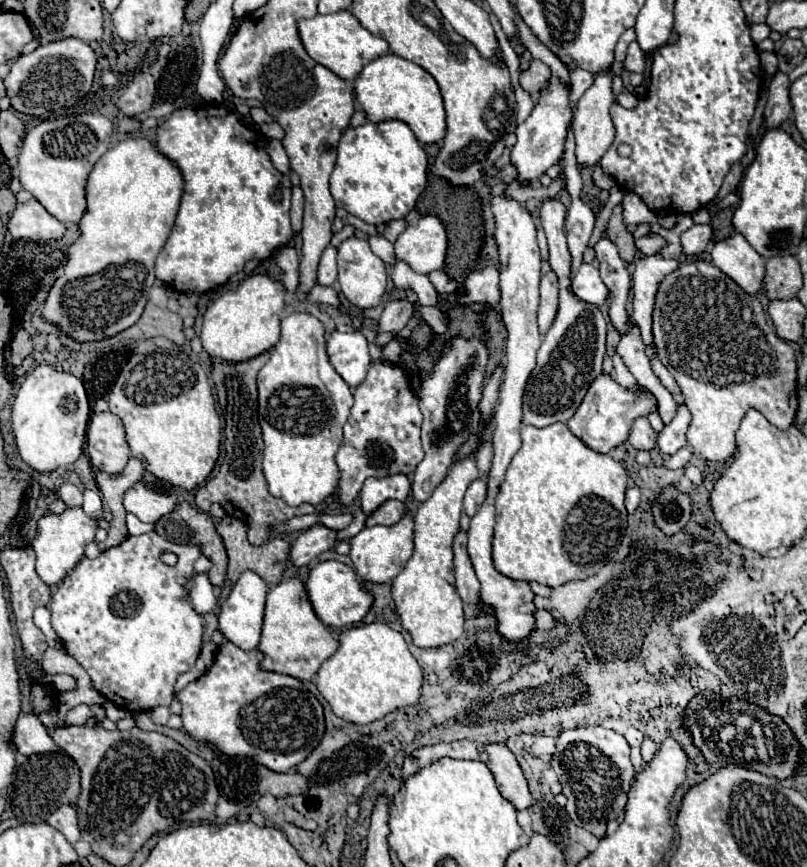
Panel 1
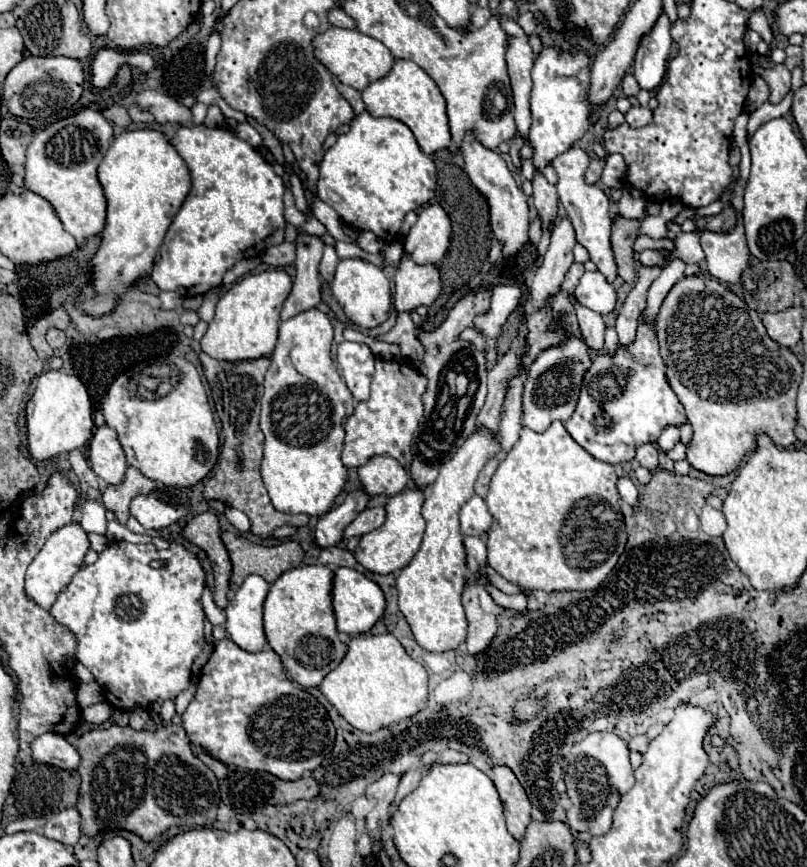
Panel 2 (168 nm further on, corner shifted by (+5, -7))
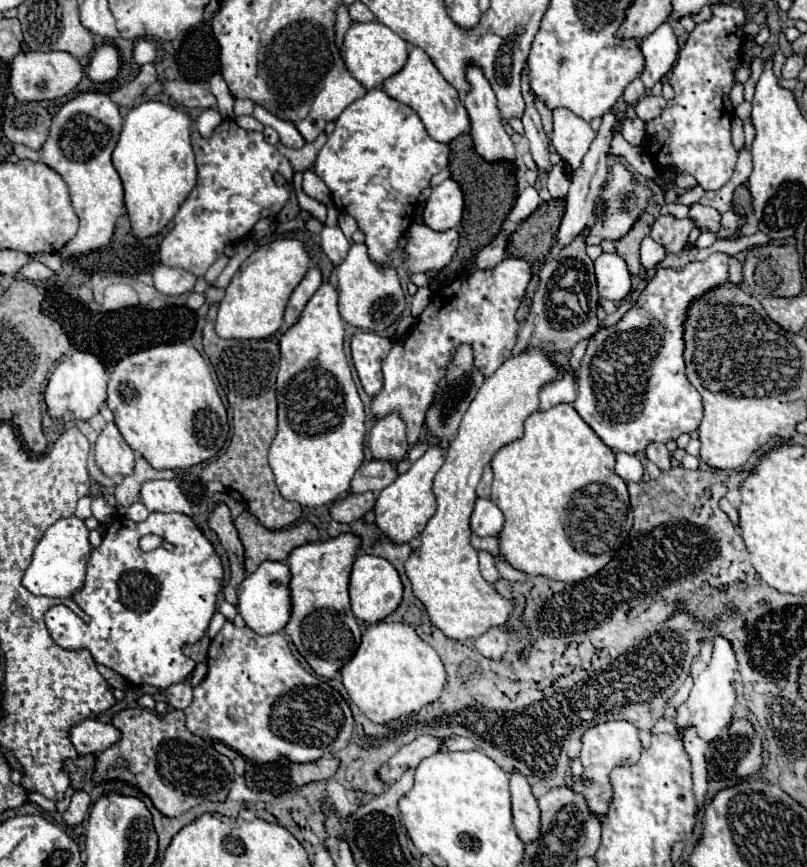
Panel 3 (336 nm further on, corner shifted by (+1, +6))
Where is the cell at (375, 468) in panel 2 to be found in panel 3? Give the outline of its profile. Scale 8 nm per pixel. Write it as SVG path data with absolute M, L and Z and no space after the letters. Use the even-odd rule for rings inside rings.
M389 413L389 417L375 421L369 433L369 449L375 459L393 463L405 459L409 443L405 437L405 423L401 421L399 413Z

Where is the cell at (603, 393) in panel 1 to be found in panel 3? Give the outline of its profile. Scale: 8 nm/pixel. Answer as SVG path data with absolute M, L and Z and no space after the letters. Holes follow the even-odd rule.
M713 253L705 261L691 261L681 269L659 267L641 291L639 299L633 303L633 307L621 317L621 321L613 327L599 329L589 339L579 369L577 401L573 403L573 407L609 449L623 453L639 453L645 451L649 443L667 443L671 439L675 441L681 433L691 433L699 427L703 419L701 395L685 377L685 317L689 305L695 299L727 283L727 261L729 255Z

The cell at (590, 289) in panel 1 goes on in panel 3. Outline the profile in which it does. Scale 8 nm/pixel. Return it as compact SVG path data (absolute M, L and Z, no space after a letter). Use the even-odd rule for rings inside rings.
M601 253L595 259L595 275L599 285L599 295L615 303L627 299L631 291L631 275L627 263L617 253Z

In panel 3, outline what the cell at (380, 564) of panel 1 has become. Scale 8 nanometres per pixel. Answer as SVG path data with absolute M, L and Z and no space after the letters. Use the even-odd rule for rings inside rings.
M431 445L421 459L417 459L411 469L403 475L399 475L391 485L387 485L375 503L375 523L379 529L389 535L395 543L409 543L415 539L427 525L427 521L433 517L437 509L437 501L433 495L433 477L441 469L445 461L445 447Z

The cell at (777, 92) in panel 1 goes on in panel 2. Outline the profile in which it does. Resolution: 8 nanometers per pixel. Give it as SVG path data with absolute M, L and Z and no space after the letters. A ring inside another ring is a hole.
M751 60L751 64L753 64L753 70L759 72L761 78L769 84L769 90L771 90L769 102L771 104L779 104L785 98L785 94L789 92L789 88L791 88L791 72L783 64L777 64L771 70L763 70L757 64L757 60Z

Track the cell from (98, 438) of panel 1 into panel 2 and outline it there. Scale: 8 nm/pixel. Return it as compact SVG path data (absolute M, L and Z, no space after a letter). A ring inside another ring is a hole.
M107 424L95 428L93 432L93 438L89 442L89 462L93 472L107 484L123 482L127 470L125 452L119 444L117 432Z

